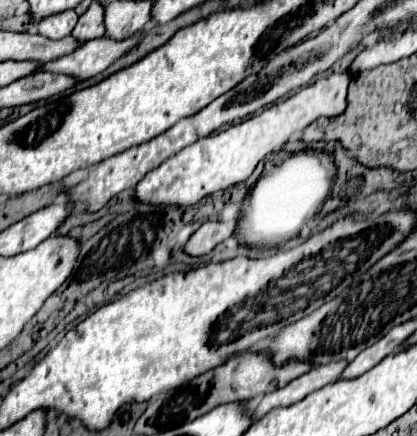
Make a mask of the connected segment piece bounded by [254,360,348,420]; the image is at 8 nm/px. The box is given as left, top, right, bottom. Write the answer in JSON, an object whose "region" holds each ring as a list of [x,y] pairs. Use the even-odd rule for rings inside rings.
{"region":[[[328,362],[326,366],[316,366],[310,372],[302,374],[300,378],[292,380],[290,384],[286,384],[280,390],[274,390],[266,396],[262,396],[256,406],[254,406],[254,420],[262,418],[268,410],[278,408],[278,406],[290,406],[302,398],[306,398],[308,394],[312,394],[314,390],[320,390],[322,386],[334,382],[334,378],[338,380],[342,370],[348,366],[348,362]]]}

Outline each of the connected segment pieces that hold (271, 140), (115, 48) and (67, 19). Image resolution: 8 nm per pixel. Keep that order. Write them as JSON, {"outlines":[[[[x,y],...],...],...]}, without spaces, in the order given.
{"outlines":[[[[350,72],[332,74],[328,78],[320,78],[310,86],[300,88],[296,94],[276,102],[274,106],[264,108],[260,114],[242,120],[226,130],[214,132],[198,142],[186,146],[150,174],[146,174],[136,190],[138,200],[148,200],[150,204],[174,204],[174,206],[192,206],[206,194],[224,190],[238,182],[244,182],[256,168],[256,164],[270,152],[282,150],[290,140],[300,138],[302,130],[310,126],[314,120],[328,116],[334,118],[346,110],[348,102],[348,84]]],[[[106,36],[90,40],[82,44],[74,54],[66,54],[62,58],[56,58],[54,62],[42,64],[42,72],[54,72],[54,74],[66,74],[74,78],[92,78],[106,70],[116,58],[120,58],[124,52],[128,52],[140,36],[132,36],[128,40],[116,42]]],[[[64,10],[62,14],[54,14],[50,18],[44,18],[42,22],[36,22],[36,28],[42,36],[60,40],[70,34],[70,30],[76,26],[76,20],[78,20],[78,14],[74,10]]]]}

